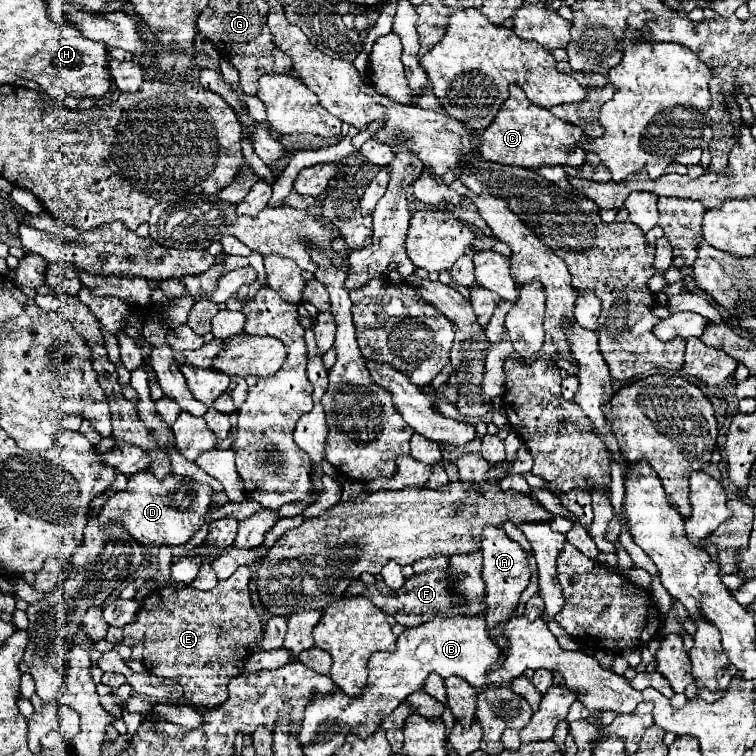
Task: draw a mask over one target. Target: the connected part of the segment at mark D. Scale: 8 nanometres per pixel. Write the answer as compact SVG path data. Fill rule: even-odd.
M137 472L129 478L123 492L115 492L107 498L99 512L99 520L101 526L121 524L133 540L145 546L179 546L187 544L203 526L211 496L213 490L185 476L169 474L161 482L151 472Z

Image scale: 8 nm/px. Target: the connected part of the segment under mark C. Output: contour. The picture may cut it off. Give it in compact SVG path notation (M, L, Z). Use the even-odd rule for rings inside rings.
M517 84L509 86L509 98L501 106L495 122L485 128L481 136L479 154L483 160L501 162L519 168L539 166L573 166L585 164L585 150L581 144L587 140L581 128L555 118L549 110L535 106Z

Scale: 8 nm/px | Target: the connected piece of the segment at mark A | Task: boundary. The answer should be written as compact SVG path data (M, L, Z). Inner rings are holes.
M485 526L481 534L481 554L483 554L483 580L485 580L485 622L489 624L489 630L497 624L511 618L511 614L519 606L519 598L523 590L529 586L531 568L527 564L527 552L509 536L503 532L503 528Z

